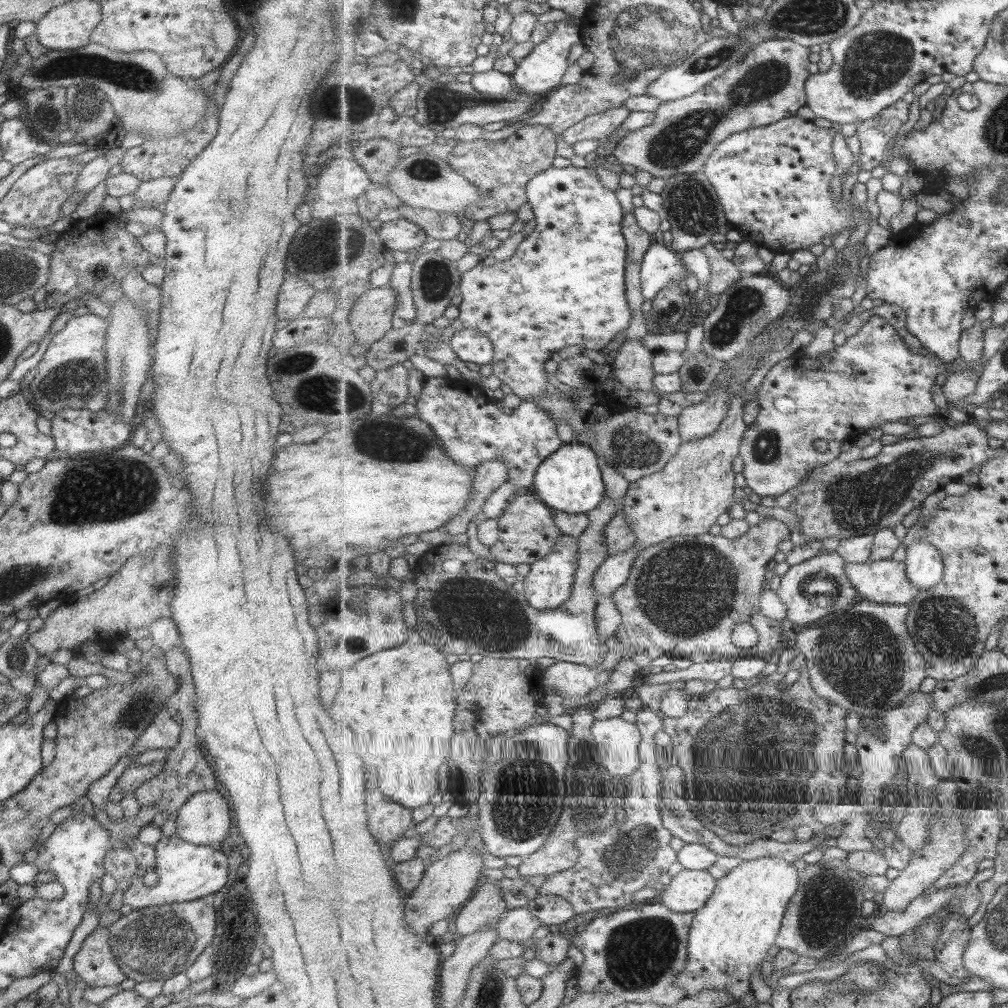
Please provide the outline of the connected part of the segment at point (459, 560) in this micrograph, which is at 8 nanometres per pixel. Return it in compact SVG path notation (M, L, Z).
M606 498L603 503L588 512L590 518L587 530L579 538L579 562L578 574L575 577L574 591L571 598L561 608L541 611L533 608L511 584L504 582L497 576L495 560L475 554L463 539L457 539L447 545L431 547L418 558L416 566L417 596L413 600L417 612L417 625L415 630L419 632L425 643L437 645L445 654L481 654L484 657L502 659L525 659L535 661L543 656L555 658L557 661L565 661L575 664L583 664L591 668L601 668L607 647L602 639L596 620L596 608L598 607L598 590L594 580L602 564L609 558L610 546L607 544L606 528L614 519L614 516L623 510L623 503L615 502L613 498Z

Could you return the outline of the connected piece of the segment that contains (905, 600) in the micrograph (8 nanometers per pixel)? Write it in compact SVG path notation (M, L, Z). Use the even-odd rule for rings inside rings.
M879 560L865 564L848 563L847 574L854 582L860 599L878 603L908 604L914 602L920 588L909 578L906 561Z

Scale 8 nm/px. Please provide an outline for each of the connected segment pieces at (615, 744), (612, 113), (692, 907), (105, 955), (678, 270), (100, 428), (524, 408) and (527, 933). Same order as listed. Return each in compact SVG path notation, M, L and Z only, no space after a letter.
M621 717L596 720L592 732L603 767L617 778L633 774L642 764L642 734L637 724Z
M623 104L621 107L586 116L585 119L575 124L575 126L568 128L563 134L563 139L571 147L582 140L602 141L612 136L630 114L630 110Z
M683 868L658 900L675 912L695 913L709 902L717 885L718 880L709 871Z
M105 927L93 929L72 959L74 973L87 986L113 986L126 978L113 961L108 945L108 929Z
M657 238L643 261L643 295L646 299L653 301L671 282L683 285L690 273L681 254L671 250Z
M65 408L50 420L50 437L63 456L75 457L101 454L125 446L133 429L113 413L101 409L93 412L83 408Z
M429 377L423 392L416 399L416 407L420 419L431 425L439 437L446 455L453 462L461 466L477 468L490 460L504 460L505 466L507 466L507 481L516 488L515 495L522 494L526 488L533 486L542 462L552 454L554 455L564 445L564 440L558 431L558 425L544 406L540 406L530 399L525 399L511 415L505 414L501 408L495 406L488 392L462 378Z
M527 907L510 909L508 915L498 924L499 937L506 941L521 942L533 938L537 928L543 924Z

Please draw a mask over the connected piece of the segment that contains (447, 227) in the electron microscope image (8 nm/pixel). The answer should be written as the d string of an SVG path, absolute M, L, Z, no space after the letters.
M404 203L399 211L401 217L421 226L429 238L441 243L457 239L463 230L459 218L455 215L441 215L435 210L413 209Z

